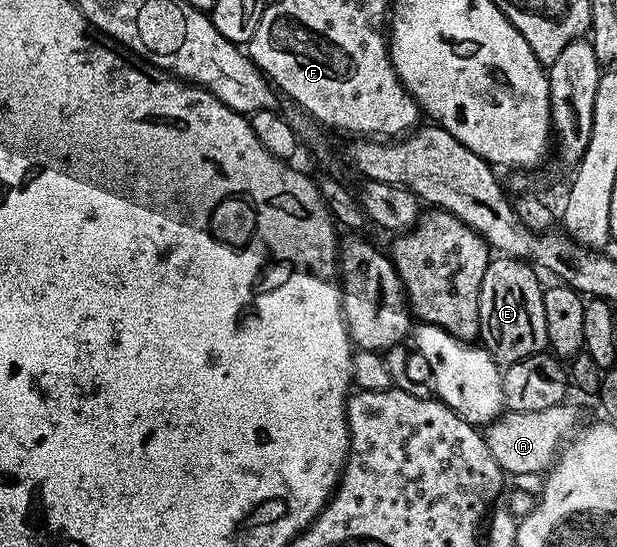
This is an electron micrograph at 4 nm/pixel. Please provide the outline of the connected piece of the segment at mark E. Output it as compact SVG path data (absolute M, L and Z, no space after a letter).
M499 254L485 270L485 278L481 278L478 339L500 366L521 362L521 358L547 348L544 285L539 284L538 274L528 261Z

